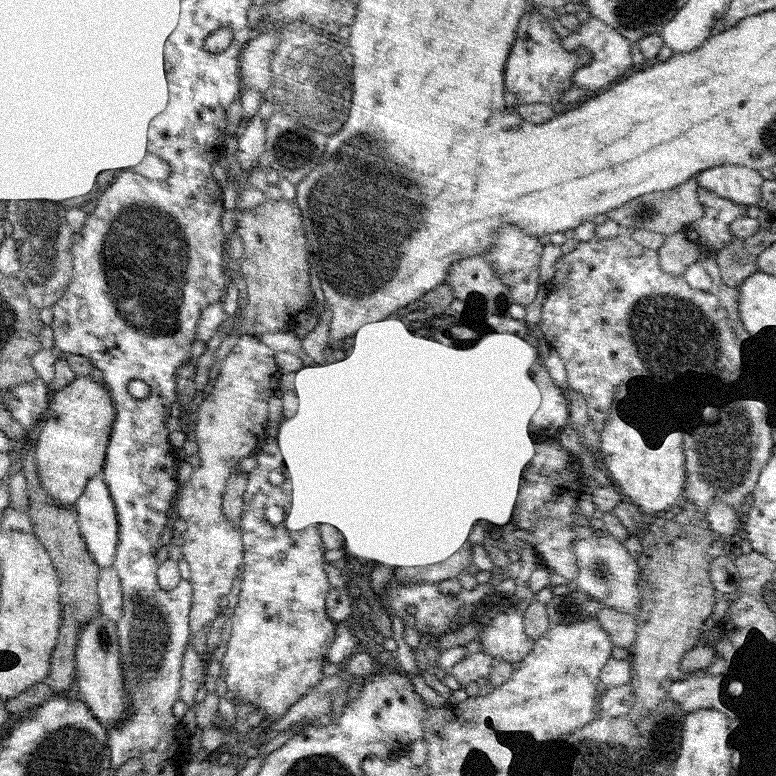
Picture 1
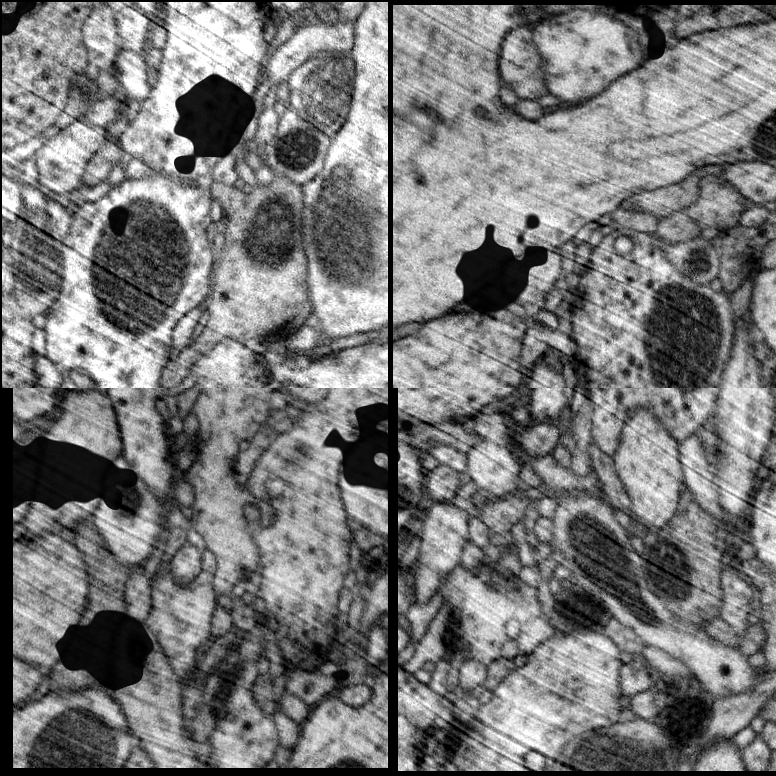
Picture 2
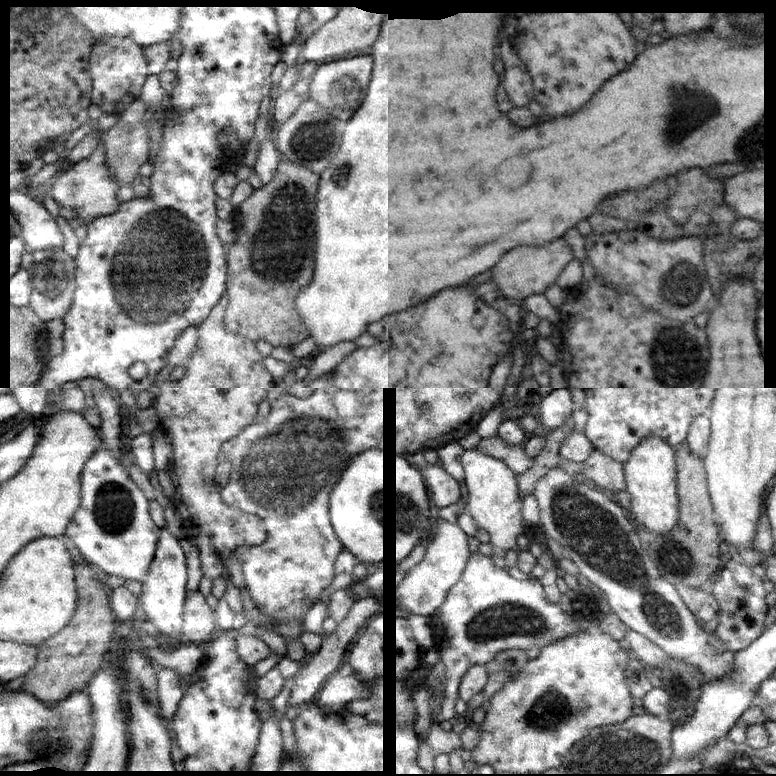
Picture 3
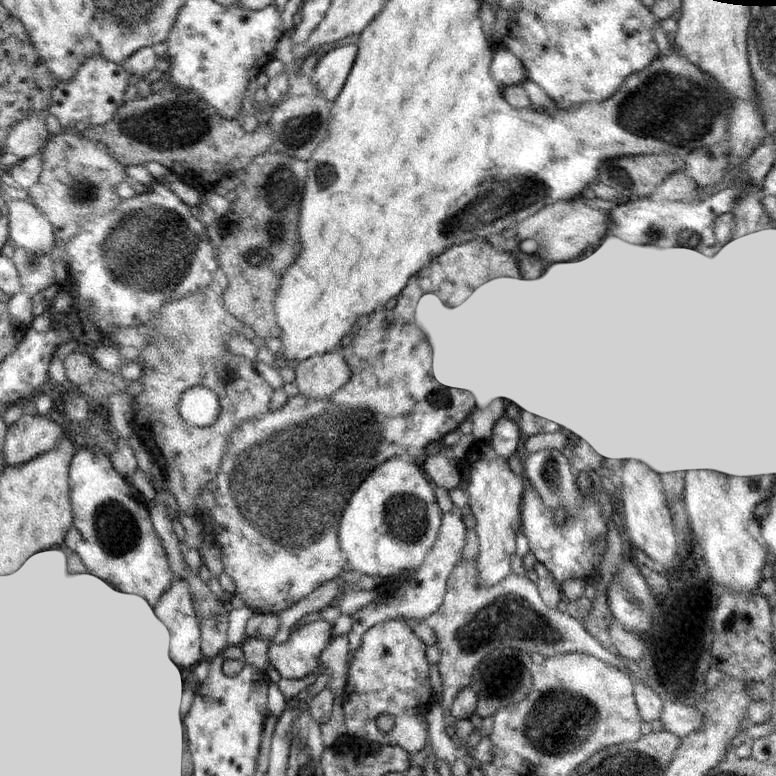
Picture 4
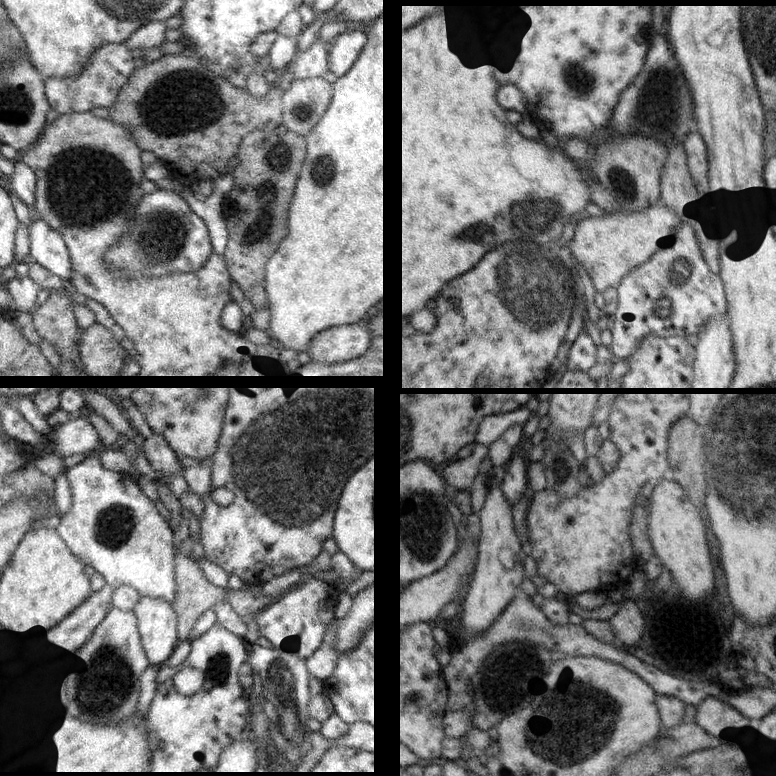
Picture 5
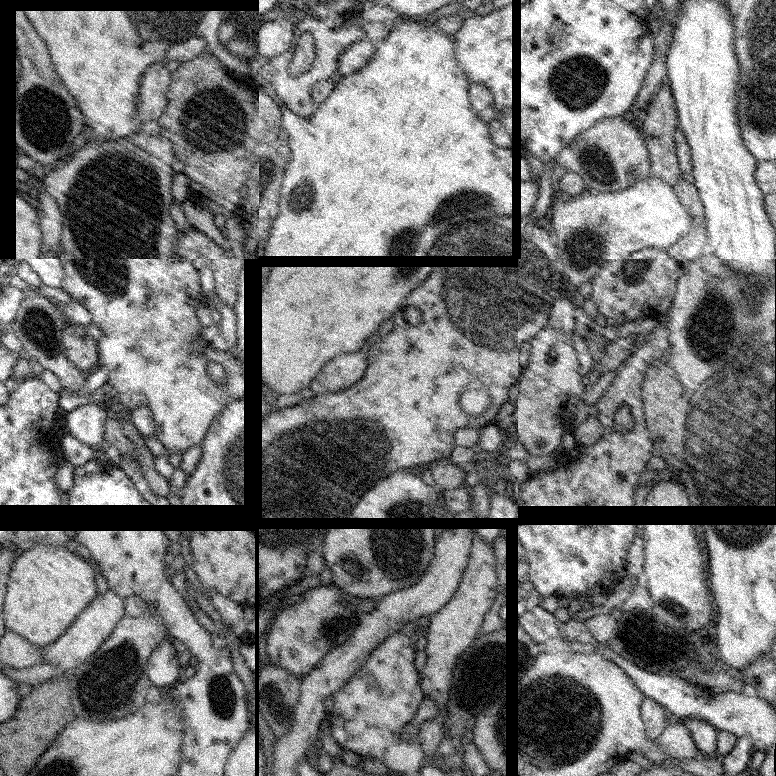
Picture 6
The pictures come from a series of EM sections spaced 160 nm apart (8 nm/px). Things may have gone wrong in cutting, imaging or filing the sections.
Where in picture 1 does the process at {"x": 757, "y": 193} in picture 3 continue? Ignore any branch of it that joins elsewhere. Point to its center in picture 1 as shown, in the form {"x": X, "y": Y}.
{"x": 739, "y": 184}

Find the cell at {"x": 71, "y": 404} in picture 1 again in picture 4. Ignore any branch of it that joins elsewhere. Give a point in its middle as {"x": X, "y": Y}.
{"x": 30, "y": 510}

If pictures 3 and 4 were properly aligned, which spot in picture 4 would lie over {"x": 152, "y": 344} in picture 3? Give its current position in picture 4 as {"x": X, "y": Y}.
{"x": 136, "y": 325}

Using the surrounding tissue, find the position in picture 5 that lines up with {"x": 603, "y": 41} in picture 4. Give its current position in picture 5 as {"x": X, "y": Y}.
{"x": 606, "y": 41}

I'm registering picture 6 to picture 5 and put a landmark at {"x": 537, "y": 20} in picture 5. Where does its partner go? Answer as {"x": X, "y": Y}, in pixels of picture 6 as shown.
{"x": 540, "y": 16}

